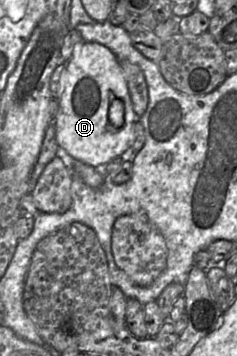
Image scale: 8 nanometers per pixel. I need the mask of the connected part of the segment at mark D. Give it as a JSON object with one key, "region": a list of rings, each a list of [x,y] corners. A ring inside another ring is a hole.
{"region":[[[83,41],[75,46],[65,70],[66,85],[54,116],[56,141],[73,159],[98,170],[103,169],[113,158],[120,157],[133,145],[135,123],[140,118],[134,111],[119,60],[106,46]],[[115,98],[124,103],[124,122],[120,128],[113,128],[109,122],[109,106]]]}

